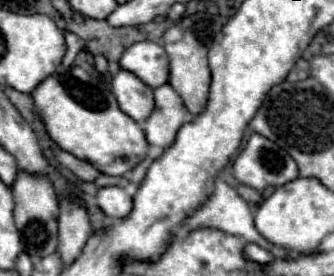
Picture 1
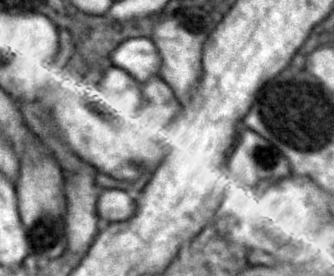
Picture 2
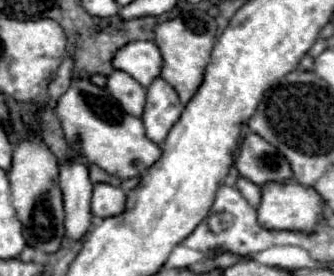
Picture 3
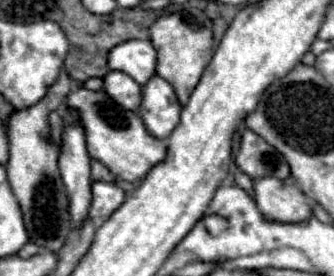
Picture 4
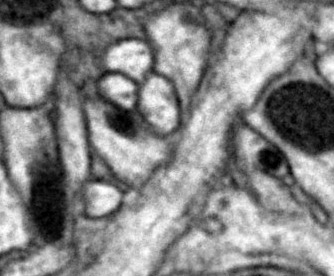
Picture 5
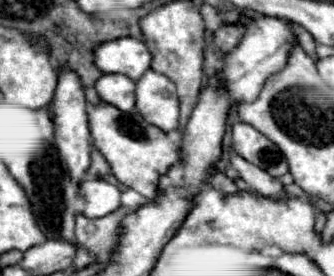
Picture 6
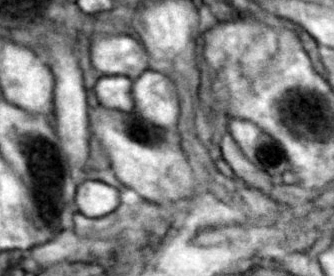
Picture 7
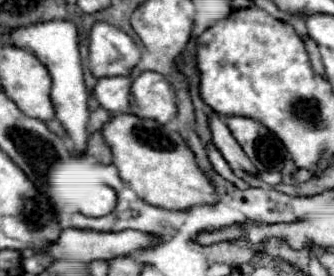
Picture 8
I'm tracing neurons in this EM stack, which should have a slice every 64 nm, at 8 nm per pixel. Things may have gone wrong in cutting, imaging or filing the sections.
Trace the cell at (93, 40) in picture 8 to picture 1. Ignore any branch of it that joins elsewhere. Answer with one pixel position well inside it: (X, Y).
(147, 60)

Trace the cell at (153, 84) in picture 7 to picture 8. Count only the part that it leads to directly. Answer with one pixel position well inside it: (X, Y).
(152, 97)

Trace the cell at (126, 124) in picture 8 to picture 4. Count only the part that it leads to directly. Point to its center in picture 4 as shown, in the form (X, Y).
(118, 139)

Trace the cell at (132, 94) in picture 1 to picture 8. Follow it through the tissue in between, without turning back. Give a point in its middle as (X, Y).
(113, 94)

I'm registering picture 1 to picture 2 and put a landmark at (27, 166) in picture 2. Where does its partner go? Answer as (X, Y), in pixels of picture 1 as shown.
(21, 162)

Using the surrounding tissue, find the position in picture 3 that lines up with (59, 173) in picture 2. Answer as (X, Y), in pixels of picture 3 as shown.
(53, 169)

